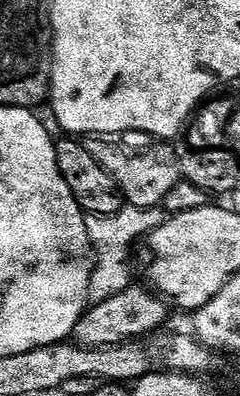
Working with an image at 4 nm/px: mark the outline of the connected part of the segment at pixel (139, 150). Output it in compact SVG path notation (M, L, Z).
M84 135L85 149L117 181L124 200L133 207L157 207L165 201L165 193L181 181L181 155L167 141L152 142L152 147L126 147L118 135Z

